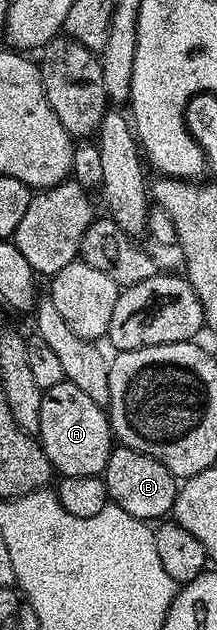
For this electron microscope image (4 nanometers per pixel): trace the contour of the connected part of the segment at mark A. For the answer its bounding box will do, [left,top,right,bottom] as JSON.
[36,380,112,479]

